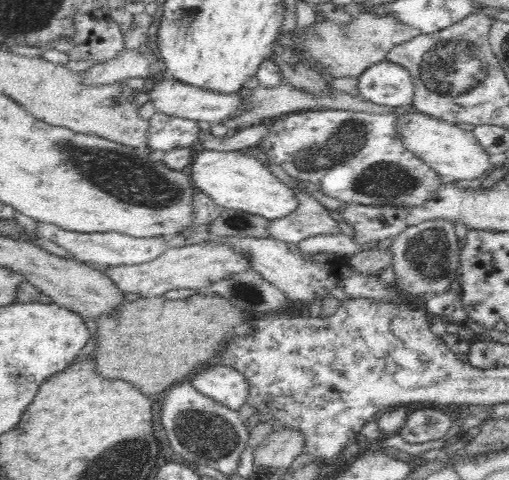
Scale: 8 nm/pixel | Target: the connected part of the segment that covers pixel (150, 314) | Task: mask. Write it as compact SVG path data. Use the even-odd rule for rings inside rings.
M197 293L176 301L157 296L140 298L137 301L126 302L116 311L118 313L115 317L101 315L96 320L101 339L99 343L95 341L95 349L91 356L95 358L97 374L111 379L123 379L150 396L162 394L173 383L190 379L197 370L215 362L217 353L225 347L229 335L233 335L233 327L249 321L251 315L239 307L234 307L225 297Z

